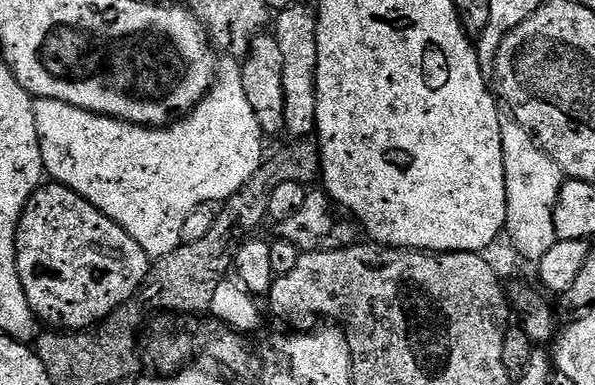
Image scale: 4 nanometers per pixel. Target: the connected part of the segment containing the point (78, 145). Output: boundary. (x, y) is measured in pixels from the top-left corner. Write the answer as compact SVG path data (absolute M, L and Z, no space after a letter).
M219 69L210 92L189 114L169 128L133 126L131 122L105 118L103 114L94 114L51 98L37 99L34 115L45 173L49 177L51 174L57 185L67 186L104 212L104 216L120 224L152 260L168 256L182 245L184 220L192 208L225 202L264 161L264 135L256 120L256 112L252 112L248 105L248 96L244 96L242 75L237 69Z

